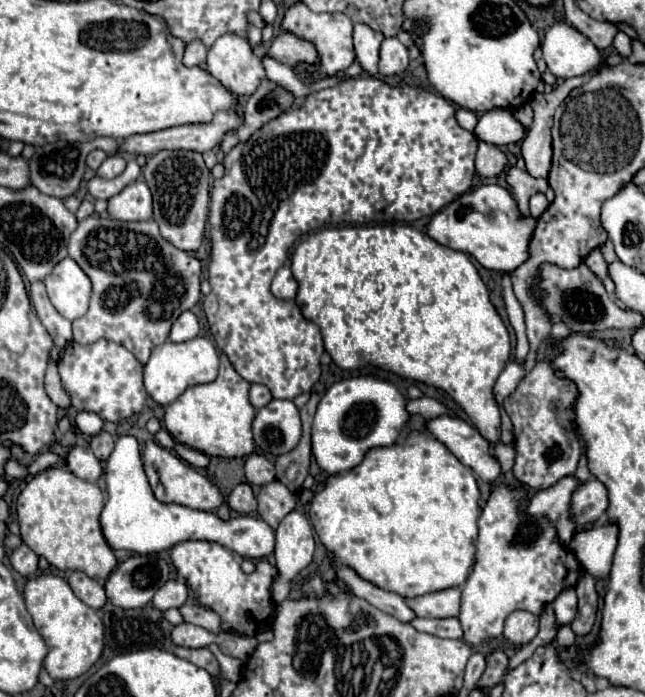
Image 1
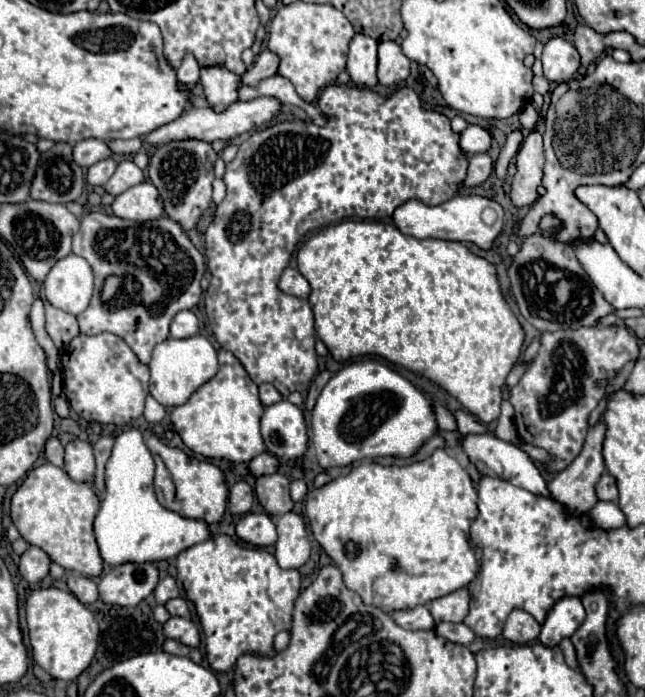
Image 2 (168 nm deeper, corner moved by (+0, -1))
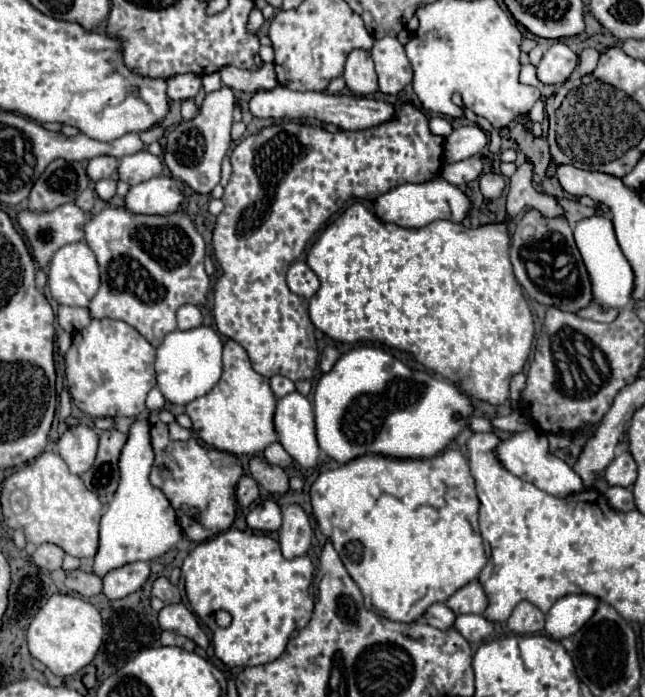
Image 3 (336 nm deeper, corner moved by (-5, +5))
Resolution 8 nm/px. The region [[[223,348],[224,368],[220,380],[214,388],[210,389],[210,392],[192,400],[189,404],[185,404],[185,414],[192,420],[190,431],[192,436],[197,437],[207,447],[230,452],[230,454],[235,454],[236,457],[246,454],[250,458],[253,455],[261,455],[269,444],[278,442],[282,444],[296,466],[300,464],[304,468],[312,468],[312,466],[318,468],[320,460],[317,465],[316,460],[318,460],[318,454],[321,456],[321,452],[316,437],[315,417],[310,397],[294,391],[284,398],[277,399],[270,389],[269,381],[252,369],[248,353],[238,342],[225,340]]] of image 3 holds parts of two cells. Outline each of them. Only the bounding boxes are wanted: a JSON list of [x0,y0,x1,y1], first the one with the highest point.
[[185,340,278,458],[273,391,321,468]]

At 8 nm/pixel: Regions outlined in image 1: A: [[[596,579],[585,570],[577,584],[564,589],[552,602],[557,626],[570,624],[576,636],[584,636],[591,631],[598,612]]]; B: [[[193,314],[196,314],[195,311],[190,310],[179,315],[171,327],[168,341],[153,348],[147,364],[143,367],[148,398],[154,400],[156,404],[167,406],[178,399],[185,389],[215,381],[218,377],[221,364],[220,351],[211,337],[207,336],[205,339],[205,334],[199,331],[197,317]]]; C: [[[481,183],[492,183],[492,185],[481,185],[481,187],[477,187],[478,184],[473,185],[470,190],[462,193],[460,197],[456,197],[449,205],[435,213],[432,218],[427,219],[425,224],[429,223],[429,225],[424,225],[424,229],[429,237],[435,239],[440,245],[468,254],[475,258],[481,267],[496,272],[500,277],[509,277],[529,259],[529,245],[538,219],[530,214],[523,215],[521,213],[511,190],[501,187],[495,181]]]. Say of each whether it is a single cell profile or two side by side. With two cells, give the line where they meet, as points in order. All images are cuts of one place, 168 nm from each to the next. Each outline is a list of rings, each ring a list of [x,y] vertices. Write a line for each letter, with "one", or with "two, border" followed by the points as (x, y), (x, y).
A: two, border (574, 587), (577, 598), (577, 610), (570, 624)
B: two, border (201, 334), (180, 342), (168, 340)
C: one

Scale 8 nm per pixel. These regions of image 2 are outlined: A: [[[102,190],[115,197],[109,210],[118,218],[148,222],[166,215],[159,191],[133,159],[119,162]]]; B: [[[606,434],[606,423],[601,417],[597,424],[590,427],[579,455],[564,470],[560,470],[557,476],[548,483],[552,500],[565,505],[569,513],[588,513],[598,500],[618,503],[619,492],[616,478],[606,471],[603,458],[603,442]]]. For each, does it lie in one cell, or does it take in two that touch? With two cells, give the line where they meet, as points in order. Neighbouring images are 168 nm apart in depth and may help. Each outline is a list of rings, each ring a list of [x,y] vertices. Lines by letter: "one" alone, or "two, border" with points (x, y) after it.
A: two, border (146, 180), (125, 189), (116, 197)
B: two, border (605, 471), (600, 475), (594, 486), (598, 499)

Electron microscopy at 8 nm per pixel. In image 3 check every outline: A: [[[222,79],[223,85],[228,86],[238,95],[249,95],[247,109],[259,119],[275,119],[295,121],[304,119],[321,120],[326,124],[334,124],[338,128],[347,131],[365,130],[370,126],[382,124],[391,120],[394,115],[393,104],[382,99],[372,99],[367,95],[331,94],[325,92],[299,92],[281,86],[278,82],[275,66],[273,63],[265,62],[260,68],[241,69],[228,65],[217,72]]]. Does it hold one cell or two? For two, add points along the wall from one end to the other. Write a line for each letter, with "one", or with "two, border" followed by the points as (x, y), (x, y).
A: two, border (278, 82), (274, 87), (256, 91), (250, 96)

